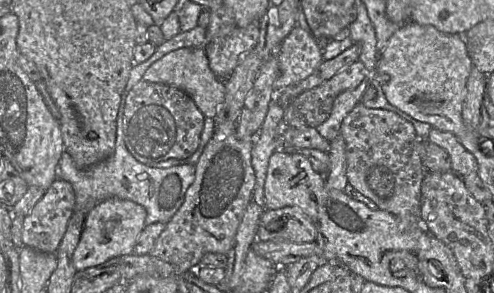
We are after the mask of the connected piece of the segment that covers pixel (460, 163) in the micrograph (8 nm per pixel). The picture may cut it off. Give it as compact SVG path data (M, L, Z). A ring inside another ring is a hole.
M433 127L427 139L447 151L451 160L452 171L456 175L464 178L473 172L478 173L476 158L459 142L454 134Z

